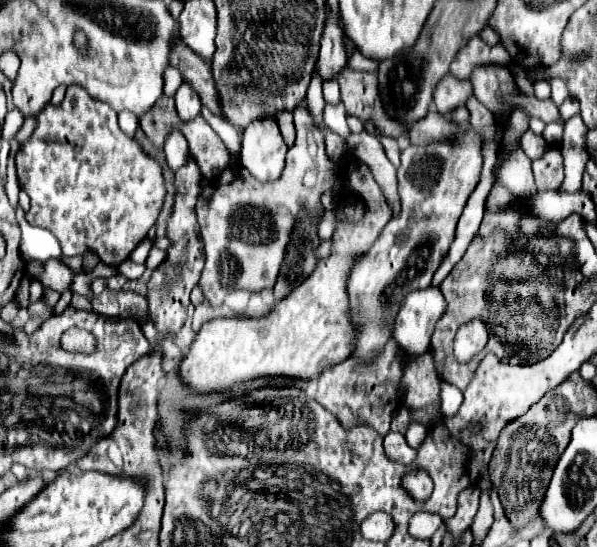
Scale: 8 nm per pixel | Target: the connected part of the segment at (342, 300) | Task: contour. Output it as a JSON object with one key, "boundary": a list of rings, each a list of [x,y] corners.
{"boundary":[[[372,173],[342,175],[344,185],[362,197],[366,205],[364,219],[342,223],[332,235],[332,255],[318,261],[318,269],[288,297],[284,297],[270,315],[260,319],[212,319],[196,333],[190,351],[178,365],[182,389],[188,395],[210,397],[232,385],[260,377],[298,377],[314,379],[322,371],[346,361],[354,349],[354,327],[348,315],[346,277],[358,253],[366,253],[392,211],[382,197]]]}

